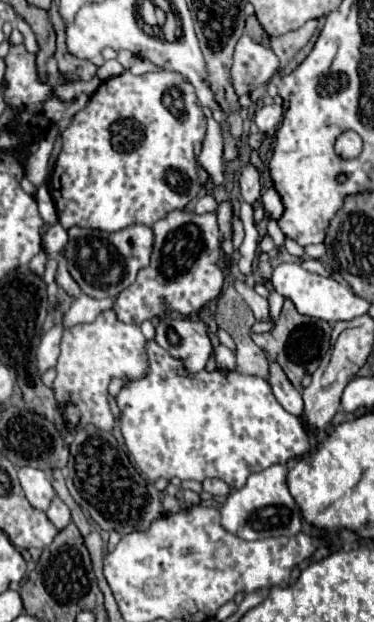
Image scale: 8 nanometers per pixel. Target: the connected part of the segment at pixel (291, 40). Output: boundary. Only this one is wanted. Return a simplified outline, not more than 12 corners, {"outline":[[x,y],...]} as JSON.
{"outline":[[317,20],[291,34],[271,38],[281,68],[309,42]]}

